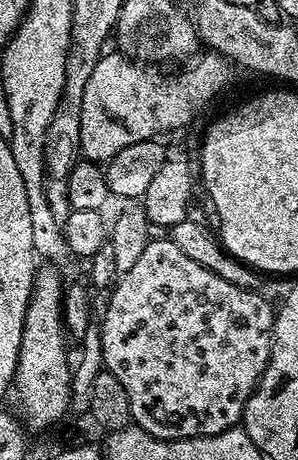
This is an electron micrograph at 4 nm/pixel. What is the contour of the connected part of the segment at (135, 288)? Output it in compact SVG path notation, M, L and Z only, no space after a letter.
M167 239L149 240L148 246L139 256L134 267L118 277L118 280L108 293L109 306L106 308L104 326L102 327L102 359L103 368L122 383L126 395L130 399L130 415L132 421L142 431L154 435L163 441L178 441L182 437L209 437L218 435L227 429L235 429L241 424L244 416L244 408L250 399L250 395L256 390L256 384L266 371L268 360L272 354L272 328L276 322L274 305L256 289L240 289L234 283L226 283L214 271L206 271L206 267L198 267L194 259L190 259L179 247Z

